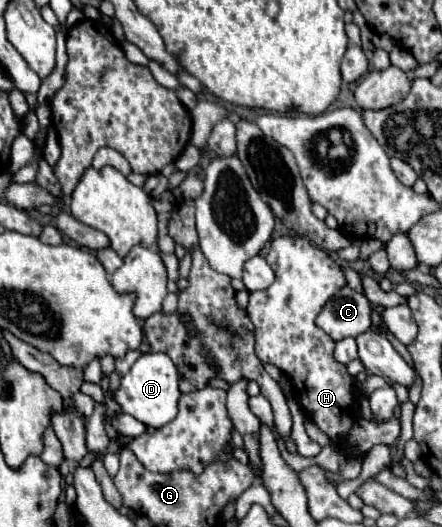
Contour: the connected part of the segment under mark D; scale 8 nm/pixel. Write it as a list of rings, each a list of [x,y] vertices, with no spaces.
[[[141,354],[139,360],[131,366],[131,370],[121,378],[119,388],[113,392],[115,402],[121,406],[123,414],[129,414],[143,422],[145,426],[163,428],[177,416],[179,402],[179,374],[175,364],[167,354]]]

